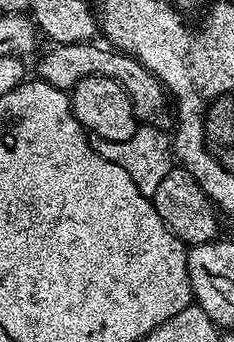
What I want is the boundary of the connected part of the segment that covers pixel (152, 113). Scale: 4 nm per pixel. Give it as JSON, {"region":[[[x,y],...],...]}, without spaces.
{"region":[[[96,42],[88,43],[58,43],[50,46],[50,51],[41,59],[37,71],[40,82],[51,85],[55,89],[69,93],[73,86],[83,77],[102,75],[111,81],[118,83],[125,90],[127,97],[133,102],[133,111],[137,115],[138,124],[160,124],[160,119],[165,114],[170,114],[171,99],[165,90],[165,86],[147,69],[138,59],[132,59],[123,51],[110,49],[108,46],[96,47]]]}

